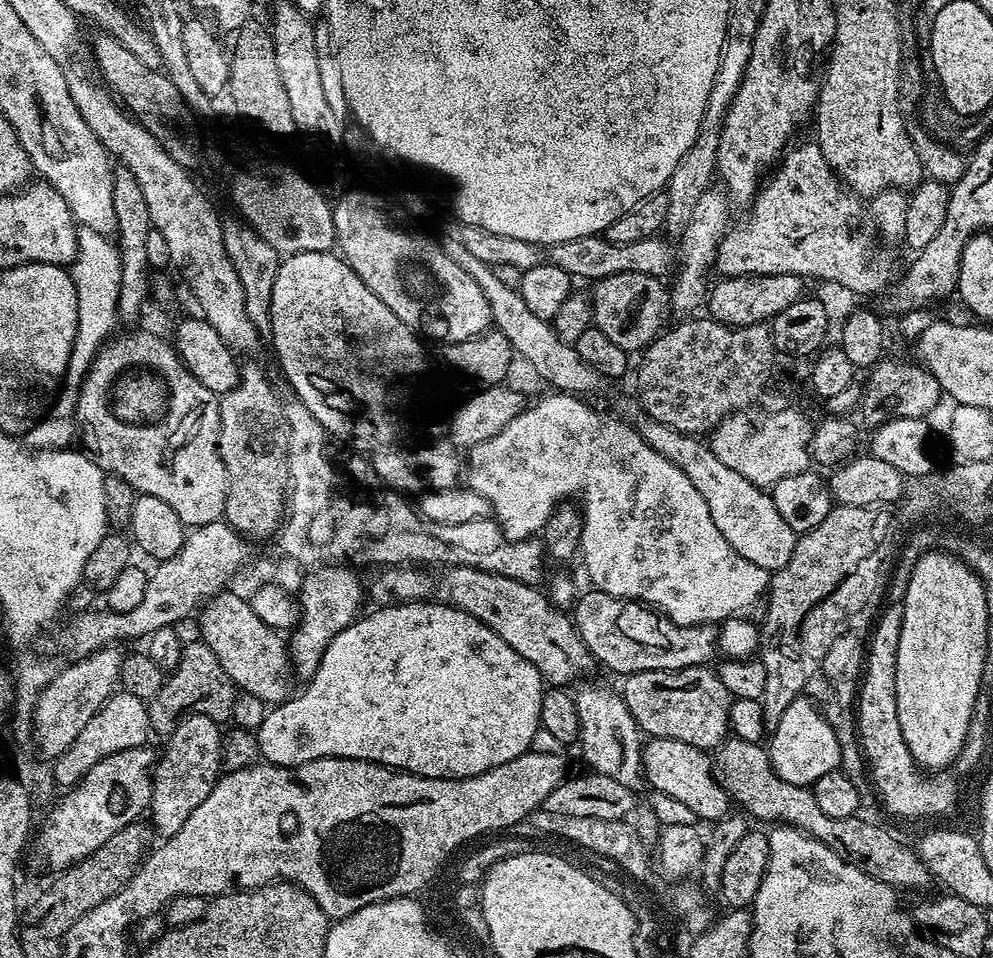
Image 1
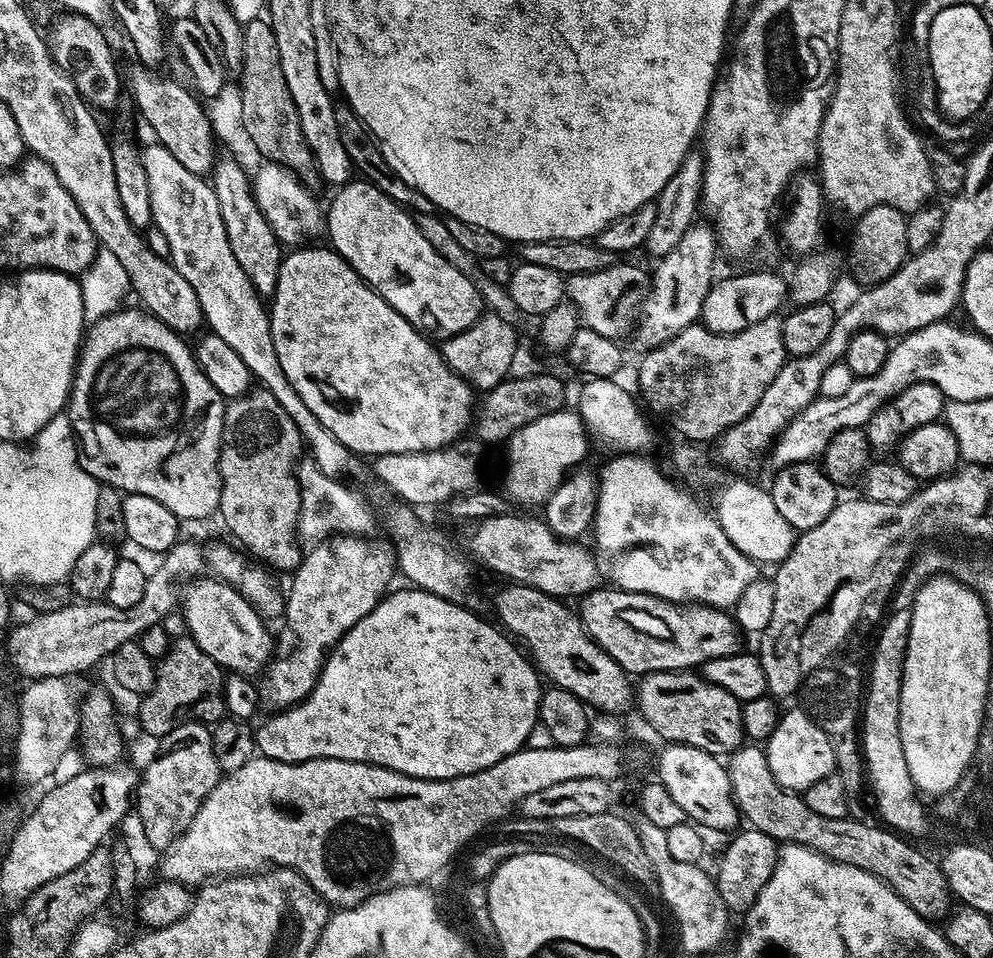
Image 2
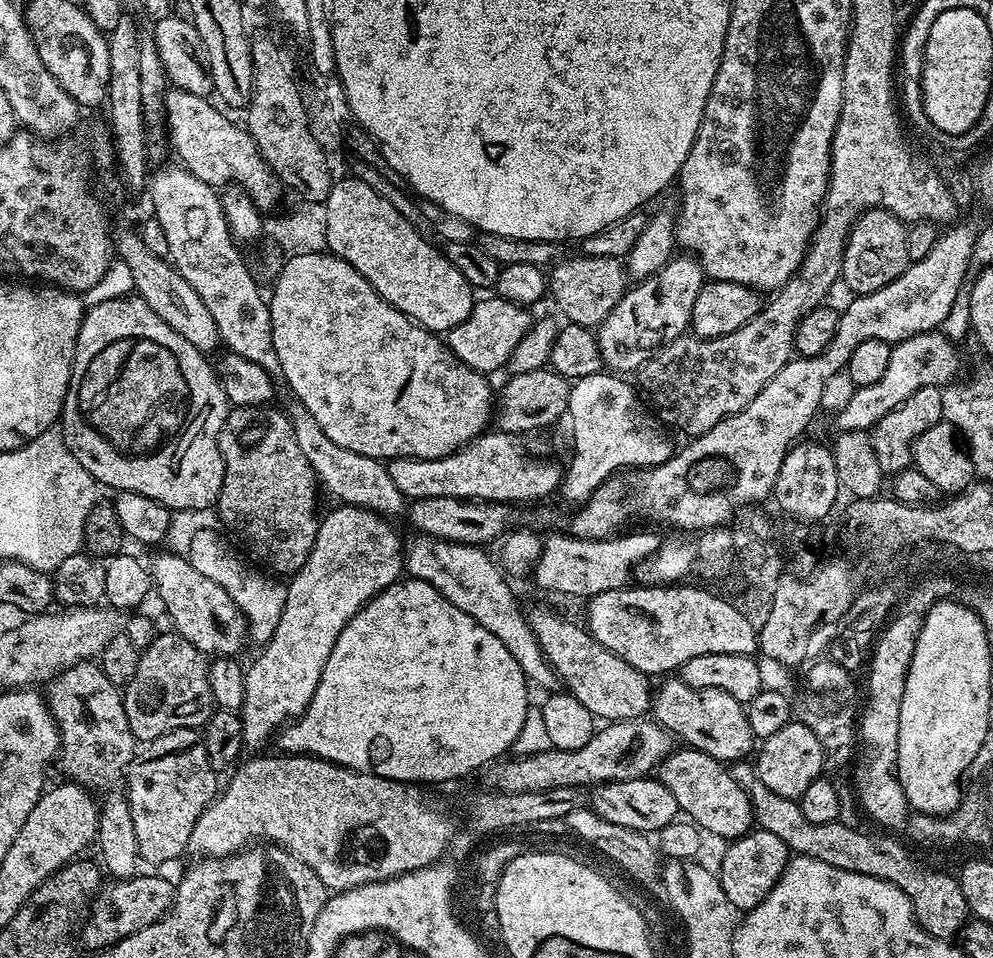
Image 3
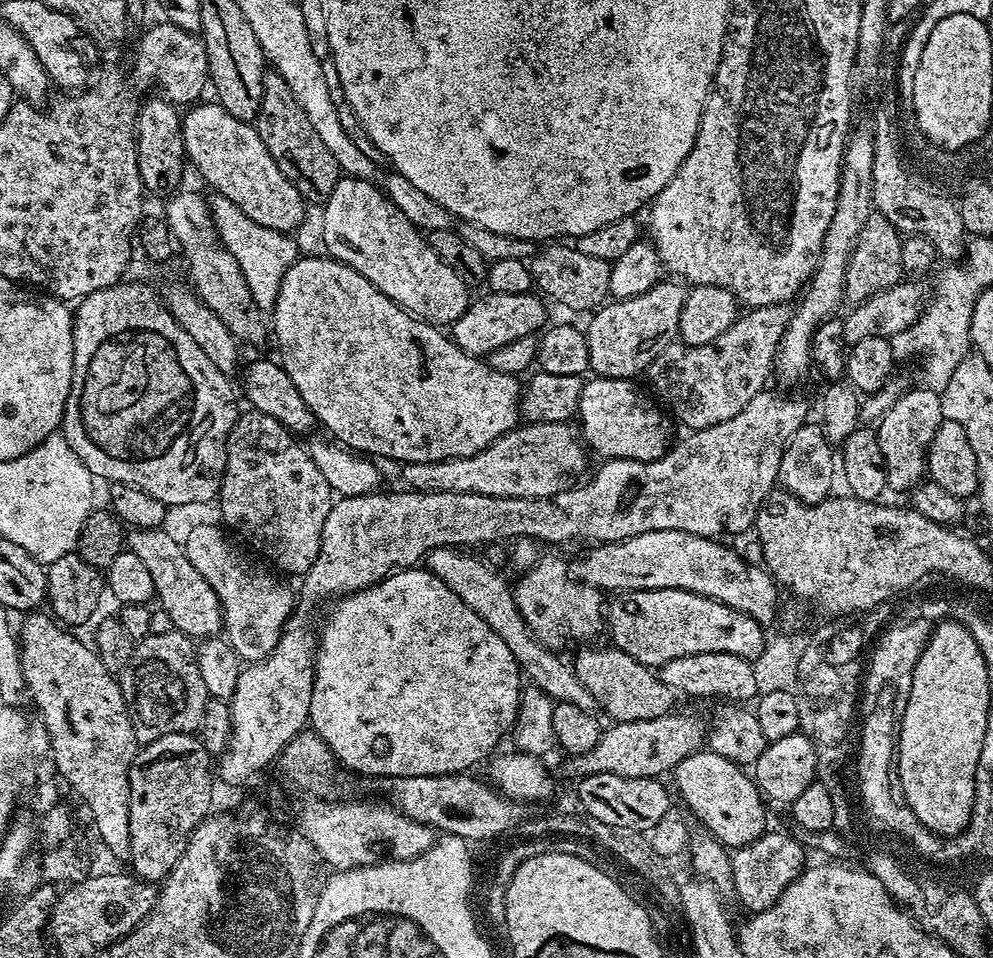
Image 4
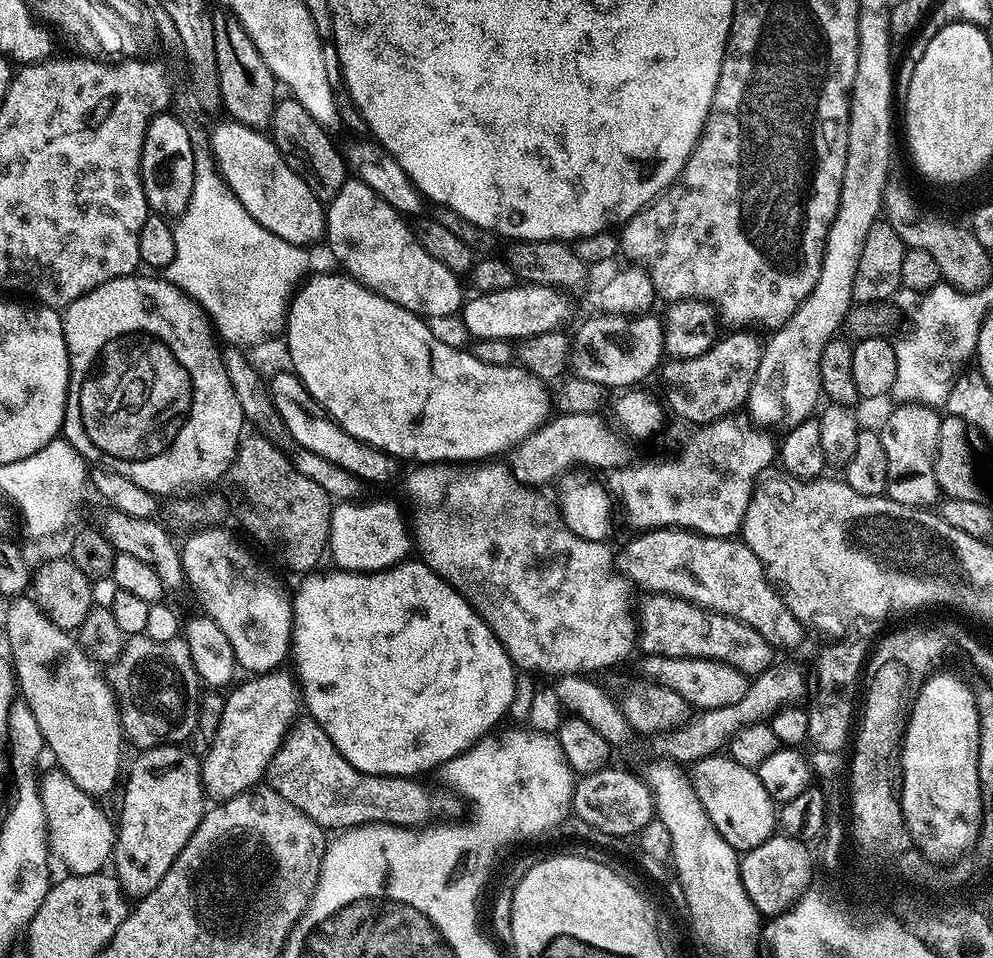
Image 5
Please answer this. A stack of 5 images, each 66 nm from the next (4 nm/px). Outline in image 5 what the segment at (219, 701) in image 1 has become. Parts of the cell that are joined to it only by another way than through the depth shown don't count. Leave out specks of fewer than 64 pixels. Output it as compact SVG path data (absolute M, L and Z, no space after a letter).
M143 634L127 637L122 654L107 669L106 677L119 704L121 726L129 745L137 744L140 750L157 748L169 741L187 741L184 739L196 732L202 685L194 670L188 644L182 638L156 642Z

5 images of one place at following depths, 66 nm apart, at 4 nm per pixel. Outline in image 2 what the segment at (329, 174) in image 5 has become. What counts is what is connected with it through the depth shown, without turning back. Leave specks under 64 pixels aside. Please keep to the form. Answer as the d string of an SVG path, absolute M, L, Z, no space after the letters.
M259 18L243 25L242 66L238 76L238 87L242 96L242 115L246 122L247 133L257 147L257 153L265 161L281 164L289 168L309 186L321 183L316 171L316 159L302 134L302 122L298 122L298 110L290 90L286 86L286 77L282 74L282 62L278 62L278 46L274 42L274 30L267 19Z

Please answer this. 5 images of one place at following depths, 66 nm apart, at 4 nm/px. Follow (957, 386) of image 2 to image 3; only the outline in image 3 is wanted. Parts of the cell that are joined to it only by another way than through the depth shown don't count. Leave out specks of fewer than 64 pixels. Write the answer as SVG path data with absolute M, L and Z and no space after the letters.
M940 330L918 333L897 343L893 347L890 362L886 365L882 378L878 378L878 382L870 386L857 388L854 398L846 402L841 412L835 413L837 429L840 432L868 432L875 428L878 421L886 418L890 410L906 402L910 394L923 388L951 385L957 379L956 371L960 368L960 356L955 347L957 348L957 345Z

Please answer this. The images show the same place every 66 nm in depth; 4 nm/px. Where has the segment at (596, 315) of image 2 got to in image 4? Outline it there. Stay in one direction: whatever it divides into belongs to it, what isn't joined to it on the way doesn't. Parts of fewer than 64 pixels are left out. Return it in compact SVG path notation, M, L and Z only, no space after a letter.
M548 242L527 261L532 275L532 283L545 297L556 296L564 308L573 308L576 312L591 313L609 299L611 263L602 258L589 258L568 242Z

